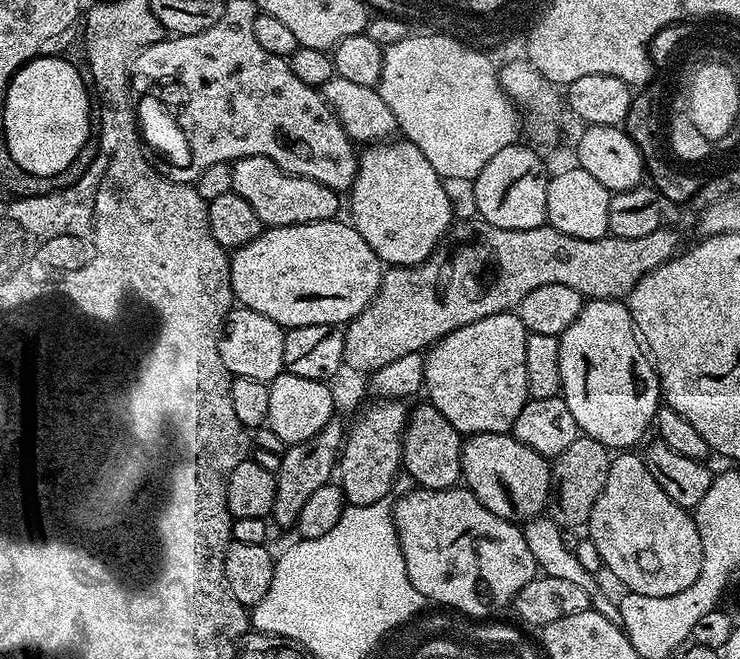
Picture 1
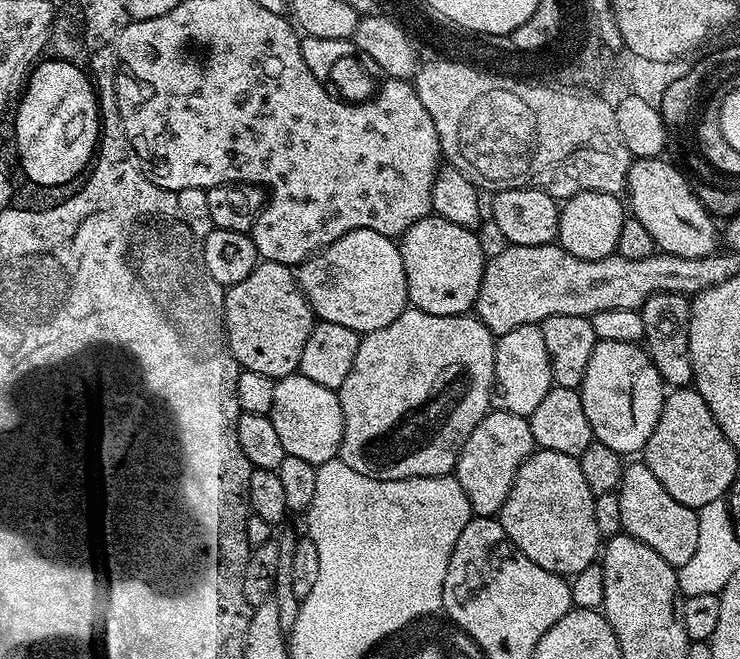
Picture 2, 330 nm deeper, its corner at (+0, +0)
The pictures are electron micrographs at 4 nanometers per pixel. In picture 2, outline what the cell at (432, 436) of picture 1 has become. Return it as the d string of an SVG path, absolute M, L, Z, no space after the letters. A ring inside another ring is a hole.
M492 410L482 418L482 422L478 422L478 426L474 426L474 430L470 430L470 438L466 438L460 457L456 459L454 475L462 490L466 490L466 498L475 515L495 517L499 513L506 502L506 494L510 494L516 471L533 451L526 416Z

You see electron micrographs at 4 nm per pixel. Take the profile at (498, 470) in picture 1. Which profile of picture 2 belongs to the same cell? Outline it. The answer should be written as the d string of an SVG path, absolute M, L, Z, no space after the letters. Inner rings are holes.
M541 448L533 451L516 471L498 519L508 541L530 562L538 562L542 570L571 578L597 563L602 552L602 537L594 522L595 501L577 457Z

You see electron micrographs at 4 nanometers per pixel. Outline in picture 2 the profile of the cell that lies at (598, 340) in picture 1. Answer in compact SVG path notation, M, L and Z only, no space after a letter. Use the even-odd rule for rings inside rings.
M597 340L578 391L595 443L627 454L639 453L646 446L650 434L654 434L654 426L658 426L658 414L662 414L666 385L640 344Z

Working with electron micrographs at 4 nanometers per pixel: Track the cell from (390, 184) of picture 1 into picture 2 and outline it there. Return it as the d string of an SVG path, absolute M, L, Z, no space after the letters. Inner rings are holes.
M430 214L399 237L402 266L406 270L408 302L426 314L463 316L473 311L486 263L484 248L477 233L441 216Z

